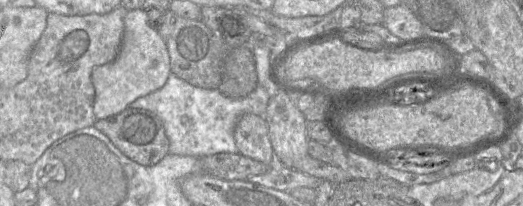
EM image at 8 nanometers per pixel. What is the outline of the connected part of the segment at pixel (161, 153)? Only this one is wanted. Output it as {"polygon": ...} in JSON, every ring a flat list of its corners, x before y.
{"polygon":[[128,107,122,112,104,119,96,119,93,124,129,159,144,166,157,164,169,153,169,139,164,126,153,112]]}

